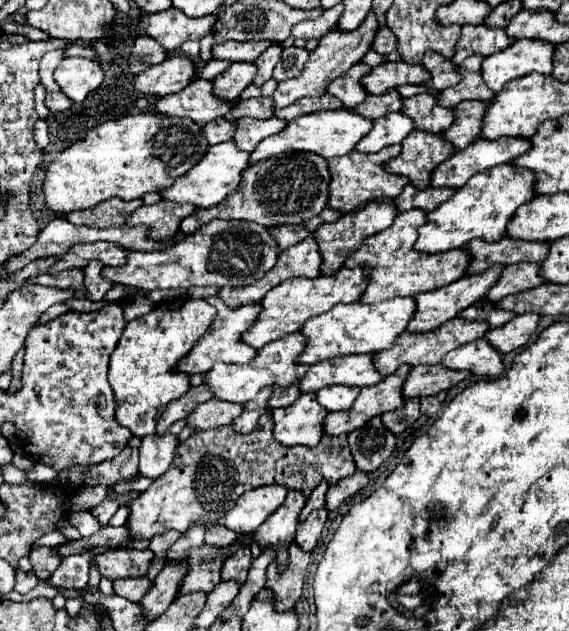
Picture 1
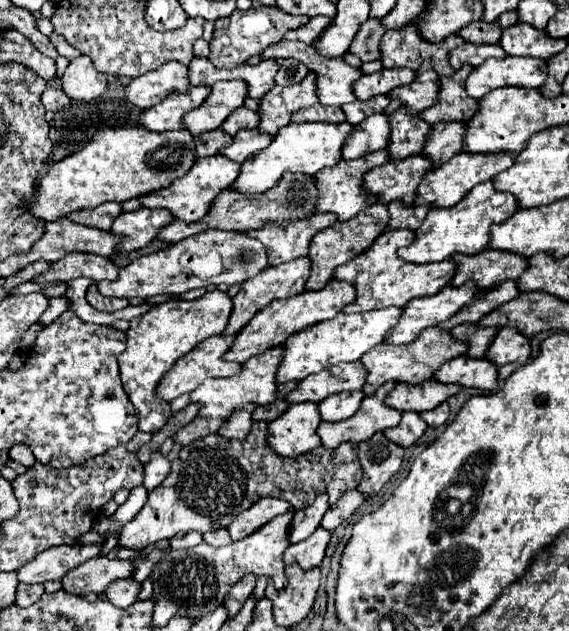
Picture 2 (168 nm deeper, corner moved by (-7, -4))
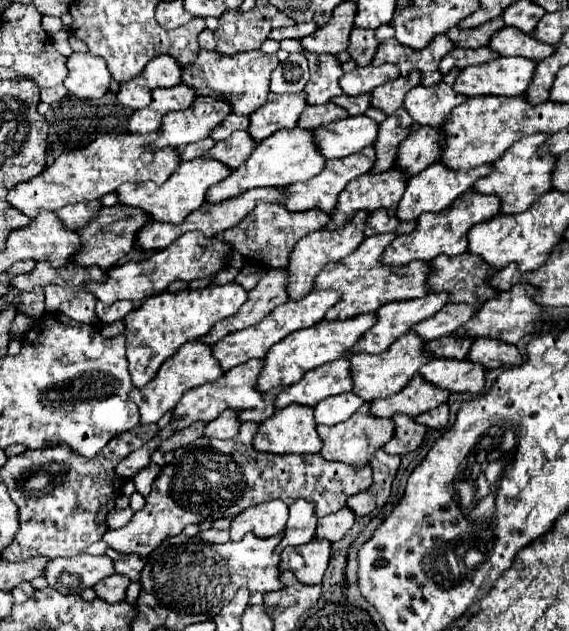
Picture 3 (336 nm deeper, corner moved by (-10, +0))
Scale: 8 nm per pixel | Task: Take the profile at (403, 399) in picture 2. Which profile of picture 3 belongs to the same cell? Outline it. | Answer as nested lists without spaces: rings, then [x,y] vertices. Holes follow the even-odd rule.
[[[414,375],[410,379],[410,385],[406,385],[406,389],[390,397],[376,399],[370,407],[370,413],[378,417],[392,417],[396,413],[406,413],[416,417],[420,413],[426,413],[438,407],[440,403],[446,403],[448,395],[450,393],[446,389],[438,389],[434,383],[426,381],[422,375]]]

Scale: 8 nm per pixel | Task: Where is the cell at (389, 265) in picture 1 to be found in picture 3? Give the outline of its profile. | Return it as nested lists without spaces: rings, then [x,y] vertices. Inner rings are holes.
[[[384,233],[384,235],[372,235],[362,241],[362,245],[348,257],[328,263],[320,275],[316,277],[316,289],[336,289],[342,291],[342,299],[328,309],[326,319],[350,319],[360,313],[370,313],[378,311],[382,305],[392,303],[392,301],[404,301],[404,299],[416,299],[416,297],[426,297],[430,293],[428,289],[428,277],[432,273],[432,267],[422,261],[414,261],[402,267],[386,265],[380,261],[380,255],[384,249],[396,239],[394,233]]]

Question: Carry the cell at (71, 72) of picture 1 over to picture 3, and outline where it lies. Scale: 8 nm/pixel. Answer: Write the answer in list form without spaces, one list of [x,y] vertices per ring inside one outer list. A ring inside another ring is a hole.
[[[72,53],[68,57],[68,77],[64,87],[78,99],[100,99],[112,77],[102,57],[90,53]]]

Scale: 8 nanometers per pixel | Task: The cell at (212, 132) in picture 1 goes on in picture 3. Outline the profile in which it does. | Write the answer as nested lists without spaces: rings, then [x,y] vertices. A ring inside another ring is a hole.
[[[206,137],[202,141],[196,141],[196,143],[190,143],[184,147],[182,151],[182,161],[190,161],[190,159],[196,159],[196,157],[202,157],[204,153],[208,153],[212,147],[216,145],[216,141],[212,137]]]

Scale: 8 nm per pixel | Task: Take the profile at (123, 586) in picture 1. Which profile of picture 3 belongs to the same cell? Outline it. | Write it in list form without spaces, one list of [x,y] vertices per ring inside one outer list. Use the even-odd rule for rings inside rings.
[[[112,575],[112,577],[106,577],[106,581],[100,581],[94,591],[100,599],[108,601],[108,603],[120,603],[126,599],[126,589],[130,585],[130,579],[126,575]]]

